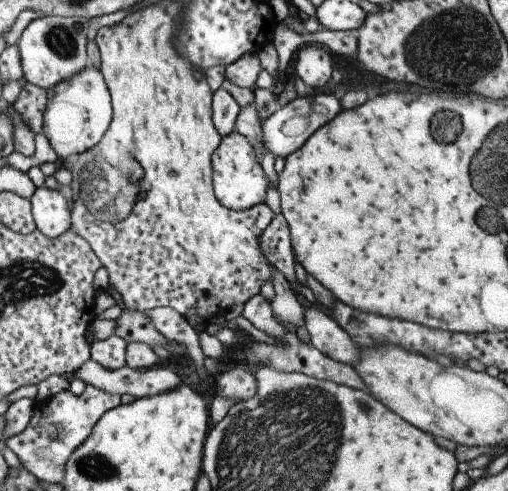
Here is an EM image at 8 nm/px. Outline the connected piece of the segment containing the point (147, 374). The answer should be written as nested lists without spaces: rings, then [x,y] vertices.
[[[88,358],[74,375],[85,385],[120,397],[128,394],[134,399],[153,396],[180,384],[178,372],[171,365],[159,364],[150,369],[135,370],[126,365],[109,370]]]

